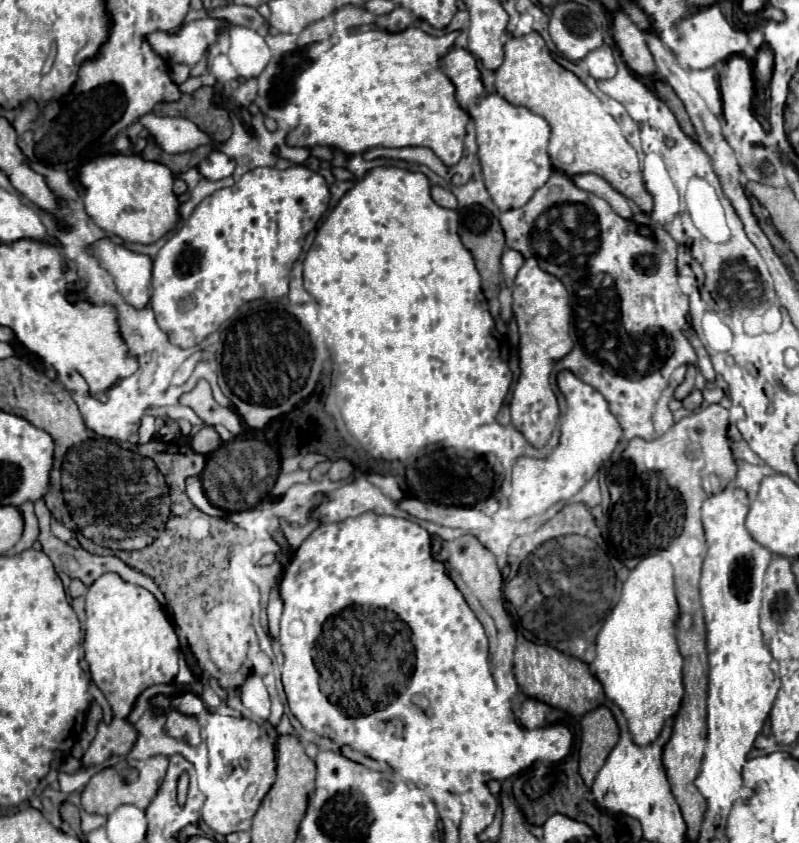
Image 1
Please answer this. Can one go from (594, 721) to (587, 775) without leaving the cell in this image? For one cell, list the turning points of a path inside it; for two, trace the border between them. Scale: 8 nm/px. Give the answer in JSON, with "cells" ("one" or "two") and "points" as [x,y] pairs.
{"cells":"one","points":[[598,748]]}

